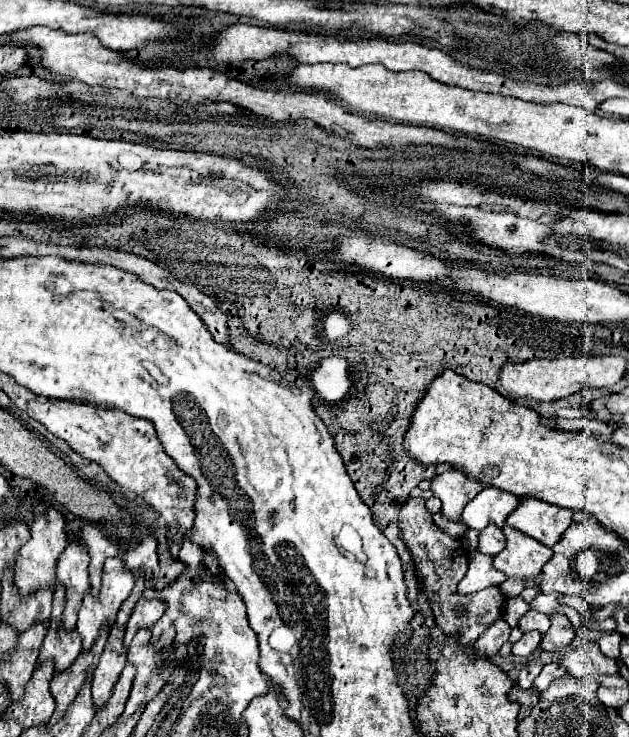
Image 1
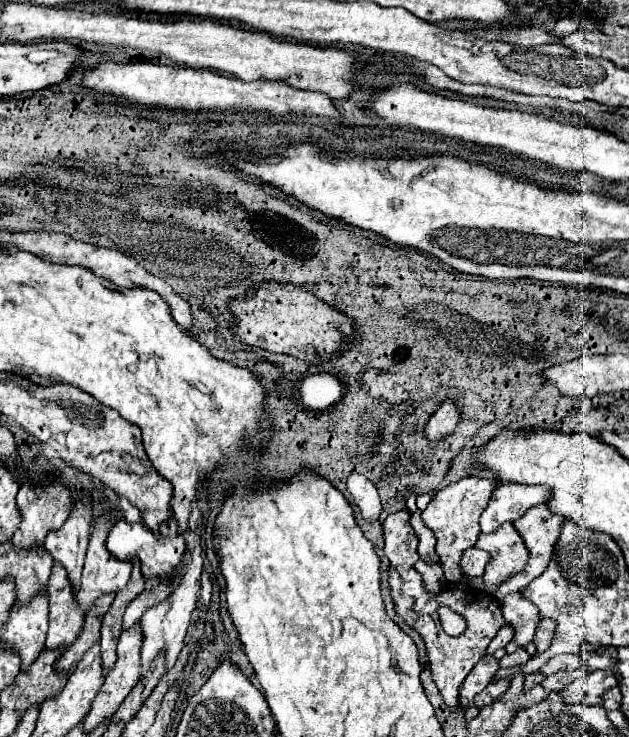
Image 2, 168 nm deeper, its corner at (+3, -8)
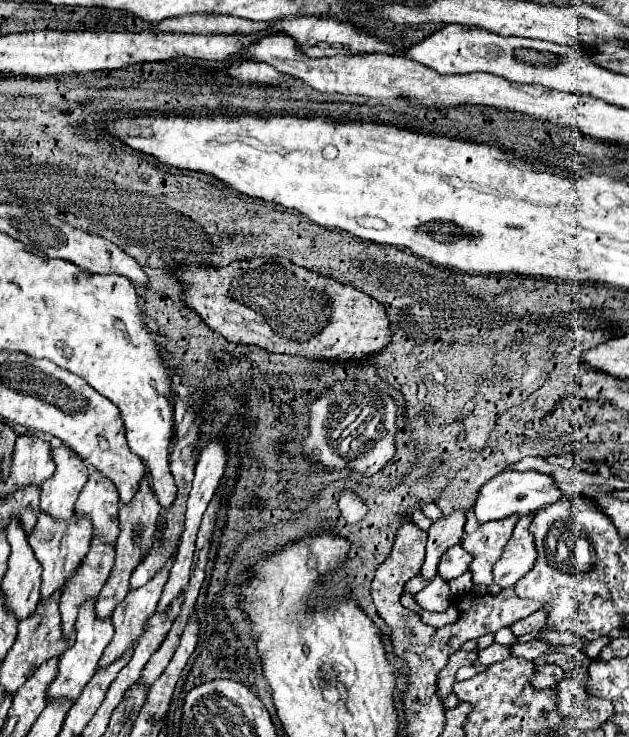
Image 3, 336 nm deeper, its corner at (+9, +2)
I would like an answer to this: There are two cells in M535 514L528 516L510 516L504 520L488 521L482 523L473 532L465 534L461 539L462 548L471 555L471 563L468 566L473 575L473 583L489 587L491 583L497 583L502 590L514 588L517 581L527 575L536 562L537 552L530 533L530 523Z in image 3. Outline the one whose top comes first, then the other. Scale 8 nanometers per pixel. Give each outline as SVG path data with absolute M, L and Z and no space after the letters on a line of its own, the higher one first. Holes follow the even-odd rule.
M532 513L528 516L519 516L512 537L494 563L493 582L500 585L502 590L514 588L517 581L527 575L536 562L537 552L532 533L529 531L534 516Z
M510 516L504 520L488 521L480 524L473 533L463 536L461 545L471 555L468 569L473 575L474 584L489 587L493 583L494 563L504 552L518 520L519 516Z

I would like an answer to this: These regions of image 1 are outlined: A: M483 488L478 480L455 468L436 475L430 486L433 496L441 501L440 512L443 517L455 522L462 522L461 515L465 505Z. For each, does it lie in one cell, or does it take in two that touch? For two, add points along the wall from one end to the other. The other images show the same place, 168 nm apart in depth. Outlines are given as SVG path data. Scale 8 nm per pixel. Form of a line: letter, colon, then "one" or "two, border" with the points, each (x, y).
A: one

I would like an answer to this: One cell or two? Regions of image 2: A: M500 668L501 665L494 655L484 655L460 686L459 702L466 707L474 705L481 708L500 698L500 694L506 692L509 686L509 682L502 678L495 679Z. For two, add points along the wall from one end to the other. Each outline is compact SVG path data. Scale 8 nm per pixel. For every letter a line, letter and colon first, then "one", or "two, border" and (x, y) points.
A: two, border (494, 679), (473, 699), (474, 704)

